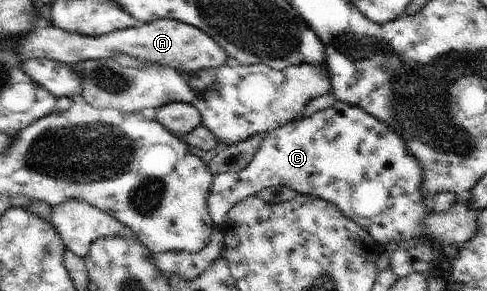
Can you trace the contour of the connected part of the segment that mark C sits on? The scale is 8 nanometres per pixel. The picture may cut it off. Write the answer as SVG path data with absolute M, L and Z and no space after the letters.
M337 100L330 108L271 130L262 139L259 151L255 152L251 163L244 170L236 174L225 172L214 176L207 203L211 219L218 227L224 222L226 213L242 199L257 195L271 186L285 186L299 194L318 197L336 205L349 219L366 229L379 245L398 243L409 238L429 240L436 253L435 267L444 271L450 268L450 261L455 257L459 246L435 244L424 233L423 221L433 211L433 205L427 204L423 199L423 178L419 162L410 154L399 134L360 107Z

